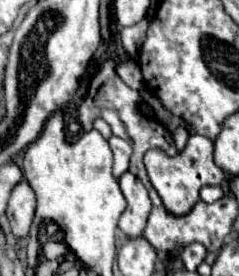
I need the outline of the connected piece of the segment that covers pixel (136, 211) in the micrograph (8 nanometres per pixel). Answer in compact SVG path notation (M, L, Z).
M125 171L121 175L119 185L127 199L127 207L119 219L119 229L127 237L139 237L145 229L145 223L151 211L151 199L147 195L145 185L131 171Z

